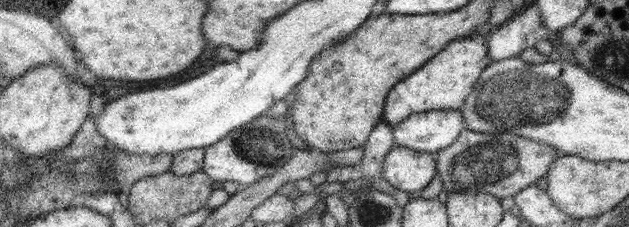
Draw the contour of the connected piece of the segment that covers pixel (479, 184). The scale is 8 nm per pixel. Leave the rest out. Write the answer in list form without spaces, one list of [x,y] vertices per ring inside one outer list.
[[[462,129],[460,136],[436,154],[437,174],[444,184],[444,191],[464,194],[492,194],[506,199],[518,195],[538,179],[548,175],[548,167],[558,158],[556,150],[540,141],[512,133],[479,133]]]

